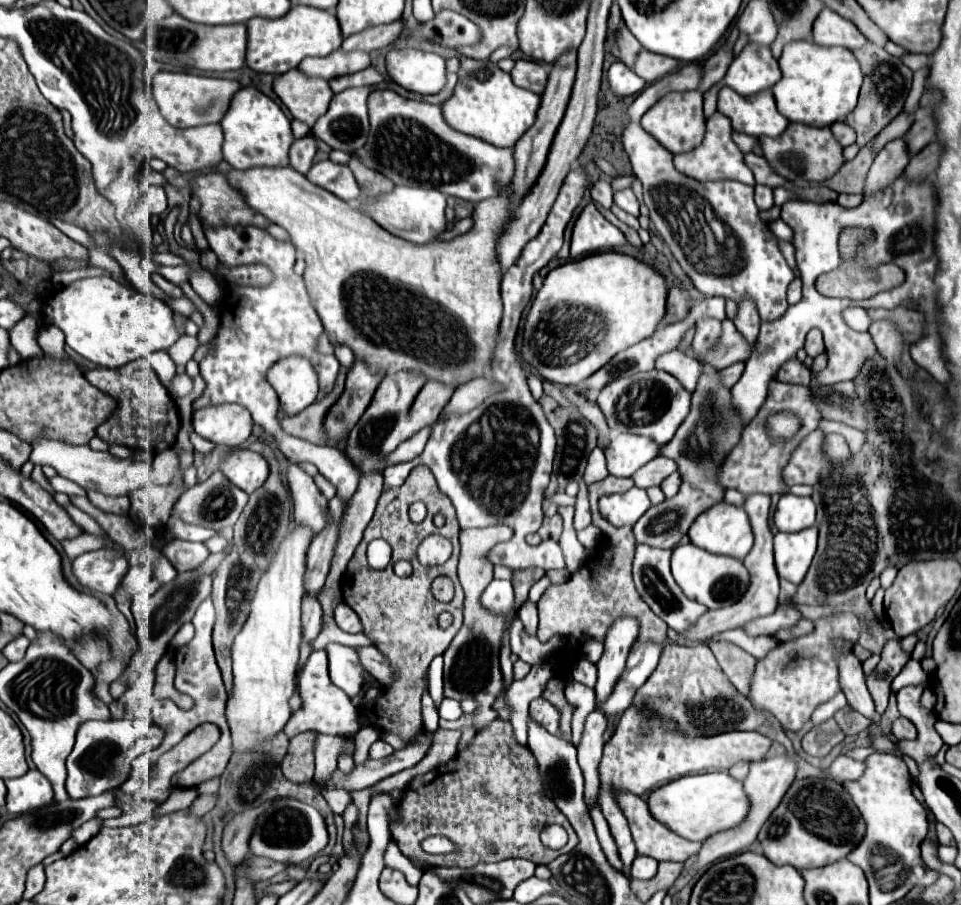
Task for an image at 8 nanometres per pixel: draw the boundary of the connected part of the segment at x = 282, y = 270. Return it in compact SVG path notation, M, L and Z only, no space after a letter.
M225 226L225 228L205 228L205 236L207 236L207 242L211 246L211 250L217 254L219 262L225 266L225 268L235 268L235 266L241 266L241 264L263 264L267 266L271 272L273 272L273 282L267 284L267 286L235 286L229 290L227 294L227 300L223 302L221 306L221 326L219 326L219 332L217 336L213 338L213 344L207 352L207 356L199 362L199 370L201 370L201 376L203 380L207 382L207 388L203 392L203 396L199 400L195 400L193 408L205 408L205 406L215 406L215 404L227 404L227 402L233 402L233 404L241 404L245 406L249 412L251 412L251 418L257 426L261 426L277 444L277 448L293 462L313 462L319 472L337 488L337 496L341 494L341 498L349 498L355 490L357 490L357 484L359 484L359 478L361 478L361 472L359 472L359 466L351 464L351 460L347 460L347 434L337 442L337 448L333 446L311 446L309 442L303 442L291 434L287 434L283 428L281 428L281 422L277 418L277 412L279 412L279 400L277 400L277 394L275 390L271 388L269 380L267 380L267 370L281 358L287 358L287 356L303 356L311 362L311 366L315 368L315 372L319 374L319 390L321 392L331 392L333 390L333 384L335 384L335 378L339 374L339 360L333 356L333 354L321 354L317 350L317 342L321 338L321 334L325 332L323 328L323 322L319 320L319 314L315 312L313 308L313 302L311 302L311 296L305 288L305 282L301 276L297 276L293 272L293 266L295 266L295 248L291 242L279 242L275 240L273 236L267 234L267 230L263 228L255 228L255 226Z

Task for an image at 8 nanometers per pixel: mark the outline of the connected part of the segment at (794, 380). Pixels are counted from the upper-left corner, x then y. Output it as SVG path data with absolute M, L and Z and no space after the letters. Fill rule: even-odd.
M797 358L787 360L779 372L777 372L777 380L779 382L789 382L789 384L801 384L801 386L809 386L811 384L811 372L809 368L799 362Z

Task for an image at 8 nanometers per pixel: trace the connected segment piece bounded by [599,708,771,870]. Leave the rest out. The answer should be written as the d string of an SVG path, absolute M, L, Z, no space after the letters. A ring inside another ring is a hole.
M627 708L627 712L621 716L621 722L615 730L615 736L605 744L603 758L599 764L599 780L601 780L599 808L605 820L609 822L611 836L615 838L619 858L625 870L631 866L637 852L631 840L627 818L623 816L623 810L619 808L615 792L631 792L635 796L643 796L687 774L727 770L739 760L751 760L751 762L761 760L765 758L769 746L771 746L771 740L759 732L725 732L725 734L703 738L703 740L701 738L693 740L673 730L671 724L661 722L659 718L647 716L643 710Z

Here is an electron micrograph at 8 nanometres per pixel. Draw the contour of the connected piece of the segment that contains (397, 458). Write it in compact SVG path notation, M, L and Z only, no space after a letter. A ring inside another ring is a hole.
M431 426L419 430L419 432L413 434L409 440L405 440L403 444L399 444L397 450L393 450L391 454L387 454L385 464L391 466L391 464L401 464L401 462L413 460L413 458L425 448L425 442L427 442L427 438L429 438L429 430L431 430Z

